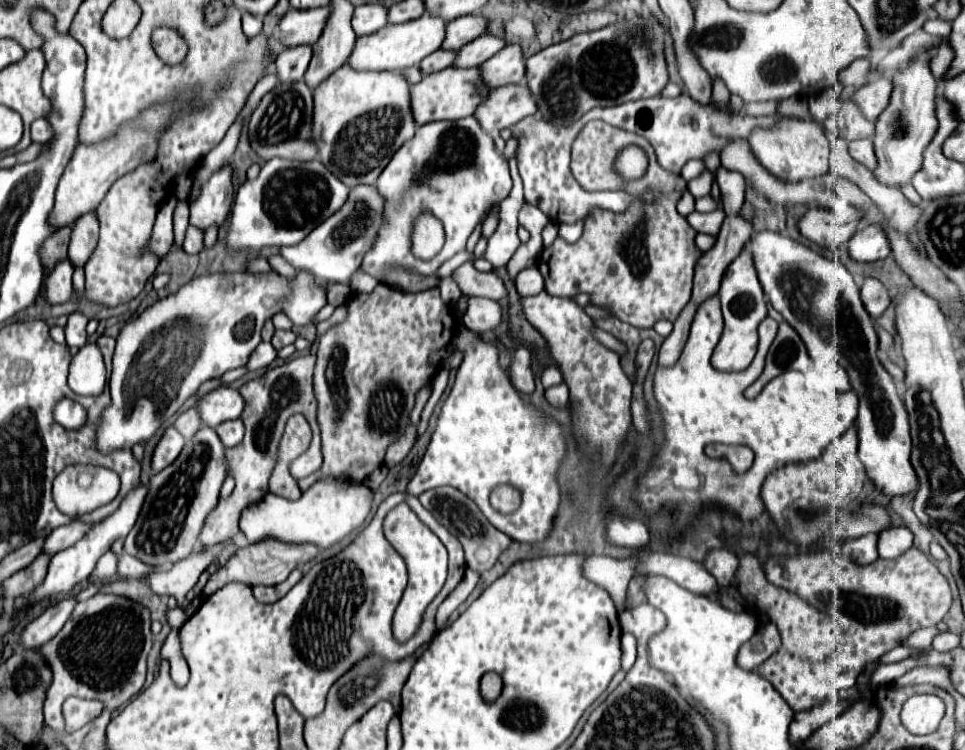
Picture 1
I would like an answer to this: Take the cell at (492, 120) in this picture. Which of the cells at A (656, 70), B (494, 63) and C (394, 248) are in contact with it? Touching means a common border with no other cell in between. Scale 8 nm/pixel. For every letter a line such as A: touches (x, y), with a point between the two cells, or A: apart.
A: touches (532, 97)
B: touches (506, 85)
C: touches (482, 127)

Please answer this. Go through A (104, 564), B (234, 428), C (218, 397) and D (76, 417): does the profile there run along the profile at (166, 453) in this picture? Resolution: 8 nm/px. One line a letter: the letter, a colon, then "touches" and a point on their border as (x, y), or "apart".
A: apart
B: apart
C: apart
D: apart

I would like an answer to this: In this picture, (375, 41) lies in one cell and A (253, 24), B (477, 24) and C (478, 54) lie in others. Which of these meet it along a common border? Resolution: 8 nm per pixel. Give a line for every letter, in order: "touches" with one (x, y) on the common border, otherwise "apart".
A: apart
B: touches (444, 34)
C: apart

